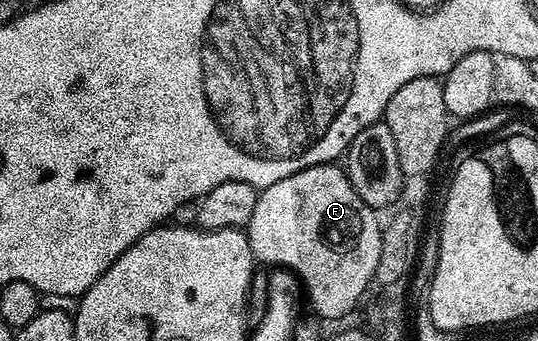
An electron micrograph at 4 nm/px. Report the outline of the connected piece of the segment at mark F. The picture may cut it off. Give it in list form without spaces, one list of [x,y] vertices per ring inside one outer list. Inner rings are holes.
[[[337,164],[313,165],[261,190],[256,199],[256,211],[252,211],[252,219],[244,232],[250,240],[255,262],[262,264],[263,261],[267,267],[289,270],[303,286],[306,284],[310,305],[319,313],[319,318],[342,317],[357,307],[358,300],[365,295],[366,288],[371,288],[376,275],[382,242],[378,217],[379,214],[356,195],[352,183]]]

